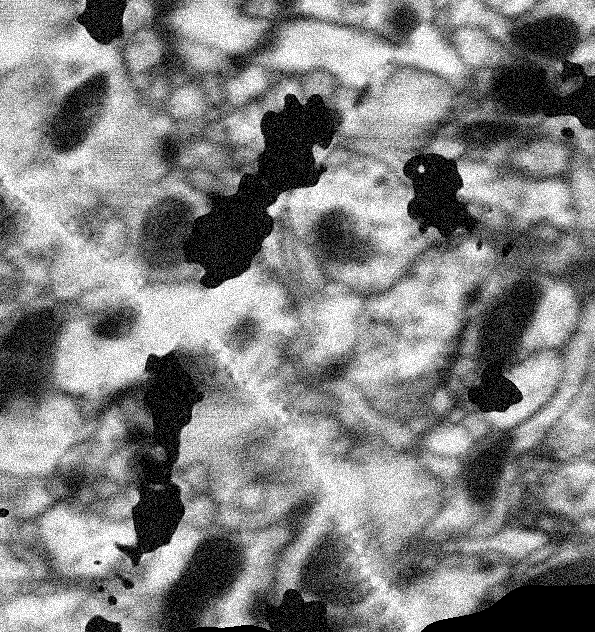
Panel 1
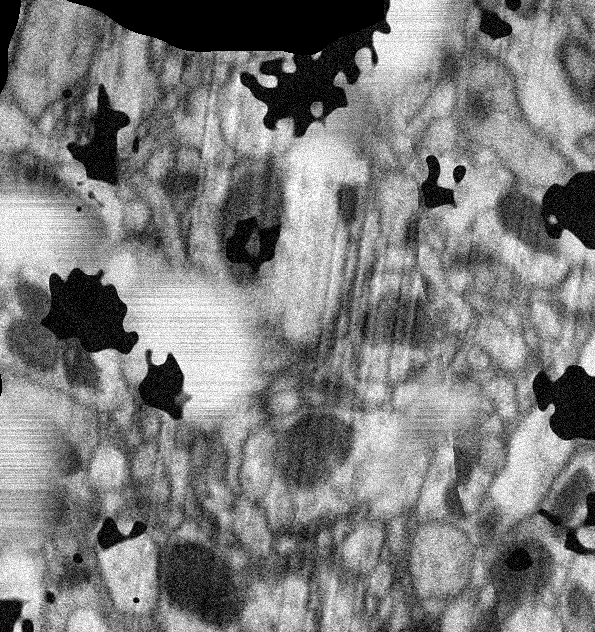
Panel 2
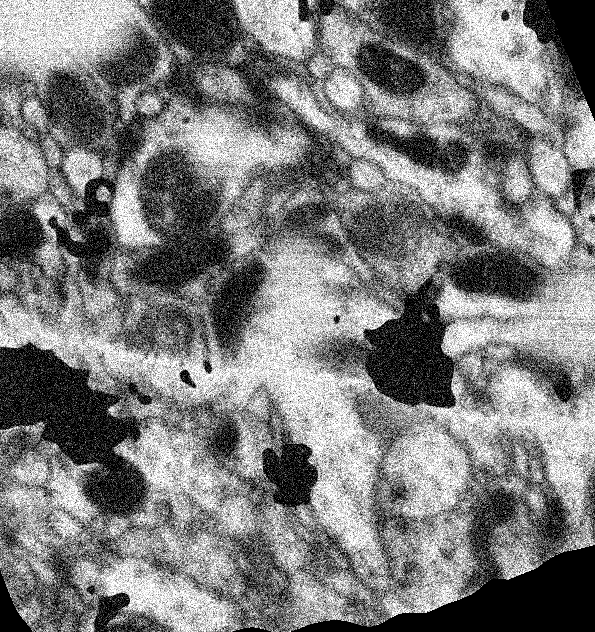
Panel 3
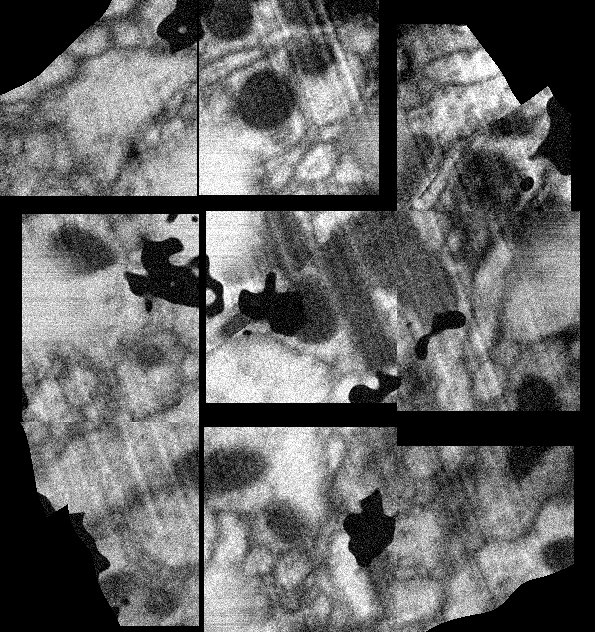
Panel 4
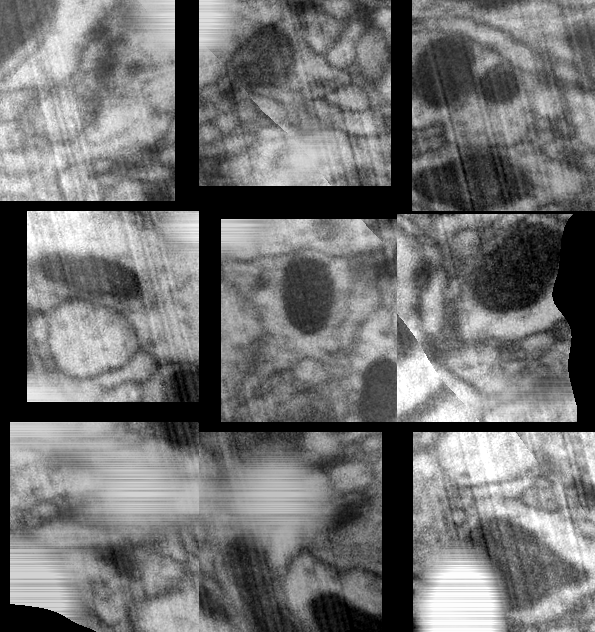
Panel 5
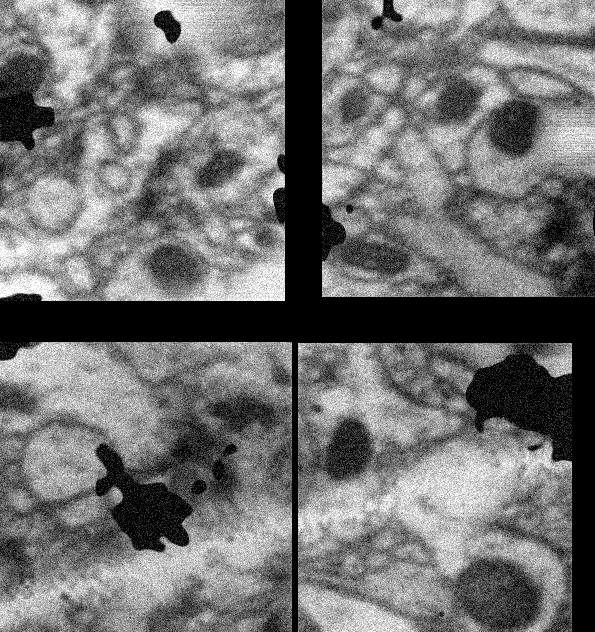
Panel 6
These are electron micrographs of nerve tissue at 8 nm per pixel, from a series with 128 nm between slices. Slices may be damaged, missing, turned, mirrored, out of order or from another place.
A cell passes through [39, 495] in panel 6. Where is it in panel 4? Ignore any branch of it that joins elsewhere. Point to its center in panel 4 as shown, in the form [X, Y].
[178, 527]

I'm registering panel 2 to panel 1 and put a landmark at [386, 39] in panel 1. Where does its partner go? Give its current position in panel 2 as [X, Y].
[518, 539]

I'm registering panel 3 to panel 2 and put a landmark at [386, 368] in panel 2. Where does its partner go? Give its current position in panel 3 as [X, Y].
[153, 311]

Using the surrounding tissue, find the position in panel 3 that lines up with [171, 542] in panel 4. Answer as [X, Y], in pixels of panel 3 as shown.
[446, 473]

